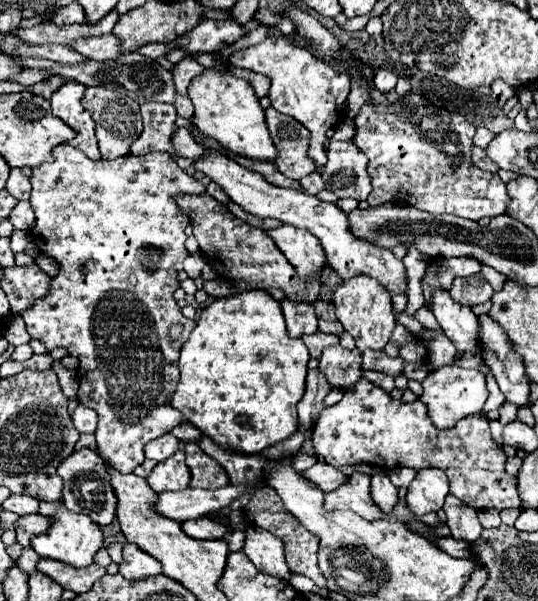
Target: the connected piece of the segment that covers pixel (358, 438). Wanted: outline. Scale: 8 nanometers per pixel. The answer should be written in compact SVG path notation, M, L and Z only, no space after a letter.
M366 378L344 392L344 398L320 412L314 436L316 454L322 456L330 466L356 466L372 464L382 472L396 468L440 468L450 480L450 494L460 498L474 510L482 508L520 508L518 482L504 470L506 454L500 444L490 436L488 420L484 414L472 414L462 418L450 430L438 430L432 426L426 406L420 400L402 402L394 400L390 392L374 386Z

